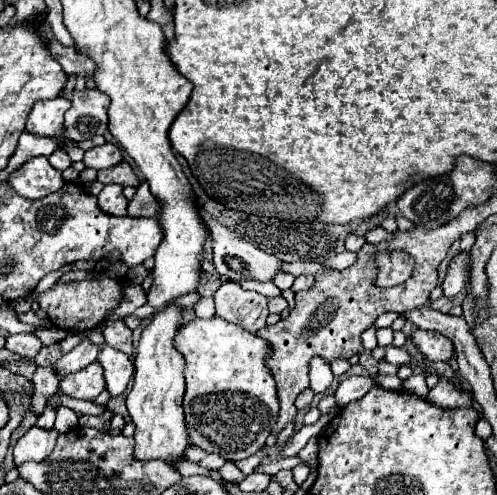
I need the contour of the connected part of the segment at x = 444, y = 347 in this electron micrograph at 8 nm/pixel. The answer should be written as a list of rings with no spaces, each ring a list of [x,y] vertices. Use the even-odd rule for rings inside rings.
[[[416,330],[412,340],[430,362],[448,362],[454,354],[454,344],[440,332]]]

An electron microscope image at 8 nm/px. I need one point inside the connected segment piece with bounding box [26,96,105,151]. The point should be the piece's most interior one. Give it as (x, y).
(46, 119)

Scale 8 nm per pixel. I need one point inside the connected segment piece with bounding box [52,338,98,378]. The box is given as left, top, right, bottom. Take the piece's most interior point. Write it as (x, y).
(85, 353)

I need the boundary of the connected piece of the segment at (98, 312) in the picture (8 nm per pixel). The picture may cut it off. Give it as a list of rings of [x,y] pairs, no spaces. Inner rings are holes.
[[[98,274],[94,278],[82,280],[82,282],[60,282],[56,286],[52,286],[50,290],[46,290],[44,294],[36,294],[36,302],[40,304],[40,308],[48,314],[48,318],[52,320],[52,324],[60,330],[72,332],[72,334],[82,334],[82,332],[90,332],[94,328],[98,328],[108,314],[112,312],[112,308],[116,308],[116,304],[120,304],[120,296],[124,296],[122,292],[122,284],[120,278],[110,278],[104,274]]]

